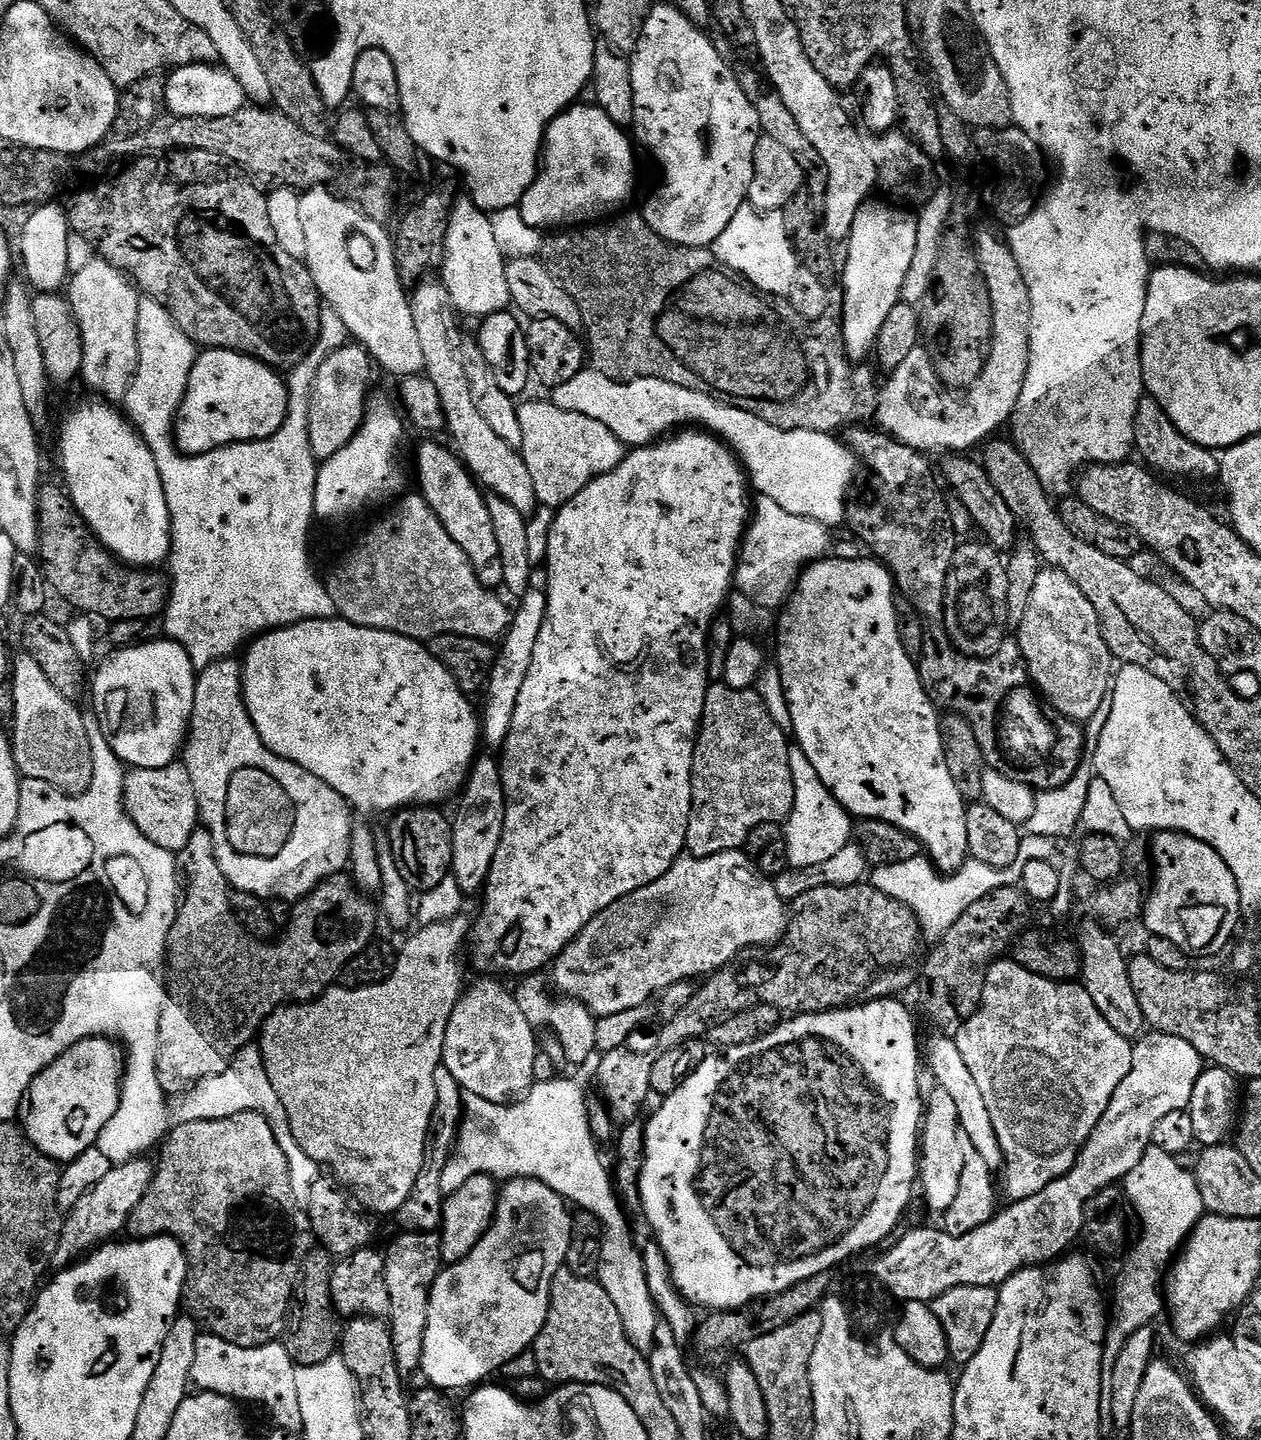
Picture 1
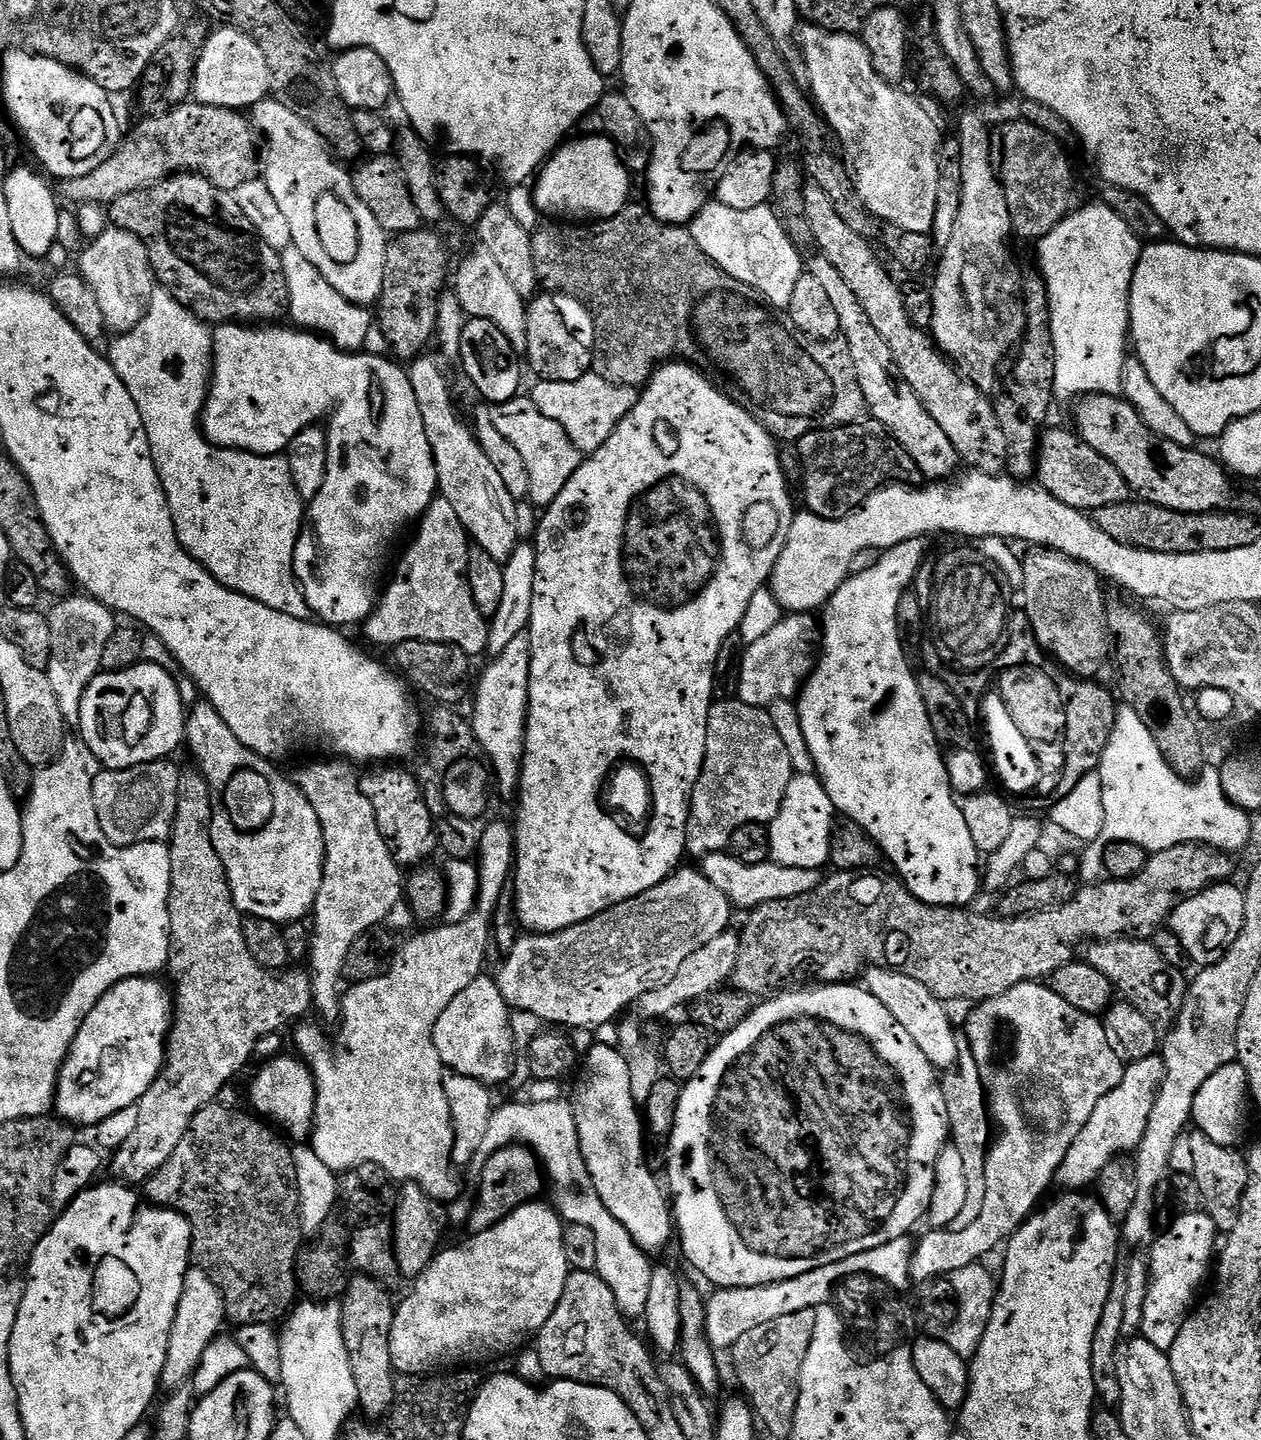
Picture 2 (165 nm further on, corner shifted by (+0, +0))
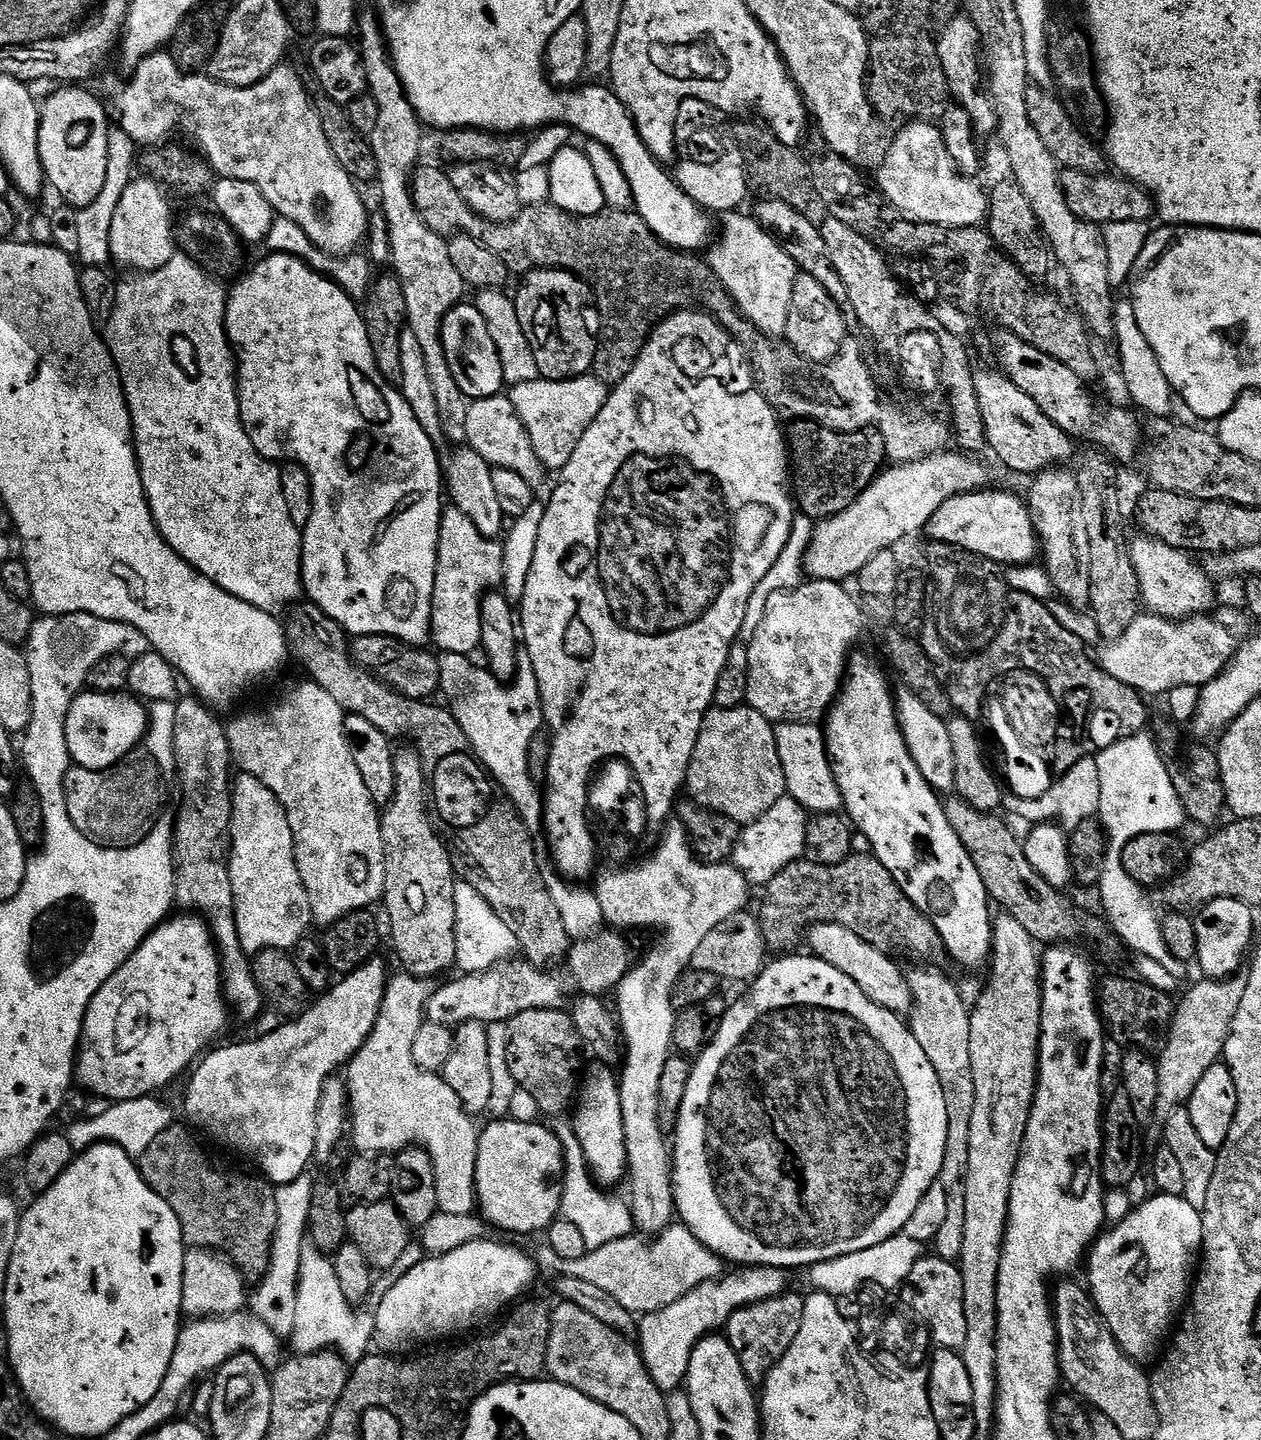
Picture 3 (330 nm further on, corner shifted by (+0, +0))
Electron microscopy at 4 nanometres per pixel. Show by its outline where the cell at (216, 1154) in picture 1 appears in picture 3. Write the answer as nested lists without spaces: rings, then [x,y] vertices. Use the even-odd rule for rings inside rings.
[[[173,1122],[169,1128],[162,1130],[162,1134],[150,1142],[146,1154],[138,1157],[142,1178],[150,1190],[154,1190],[154,1194],[158,1194],[158,1198],[162,1198],[174,1210],[188,1248],[211,1248],[214,1252],[223,1253],[241,1276],[249,1281],[259,1281],[268,1272],[268,1264],[272,1260],[272,1243],[278,1224],[276,1188],[259,1175],[231,1176],[228,1172],[219,1172],[200,1149],[199,1142],[192,1137],[193,1129],[181,1124]]]

